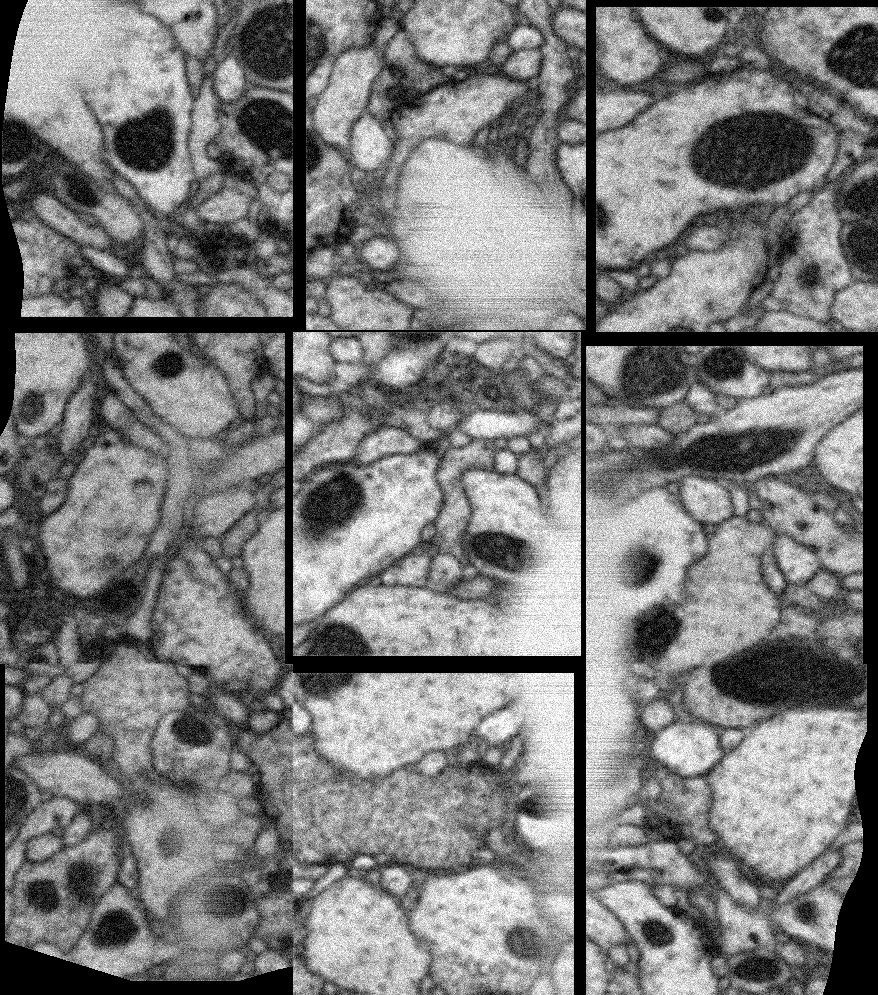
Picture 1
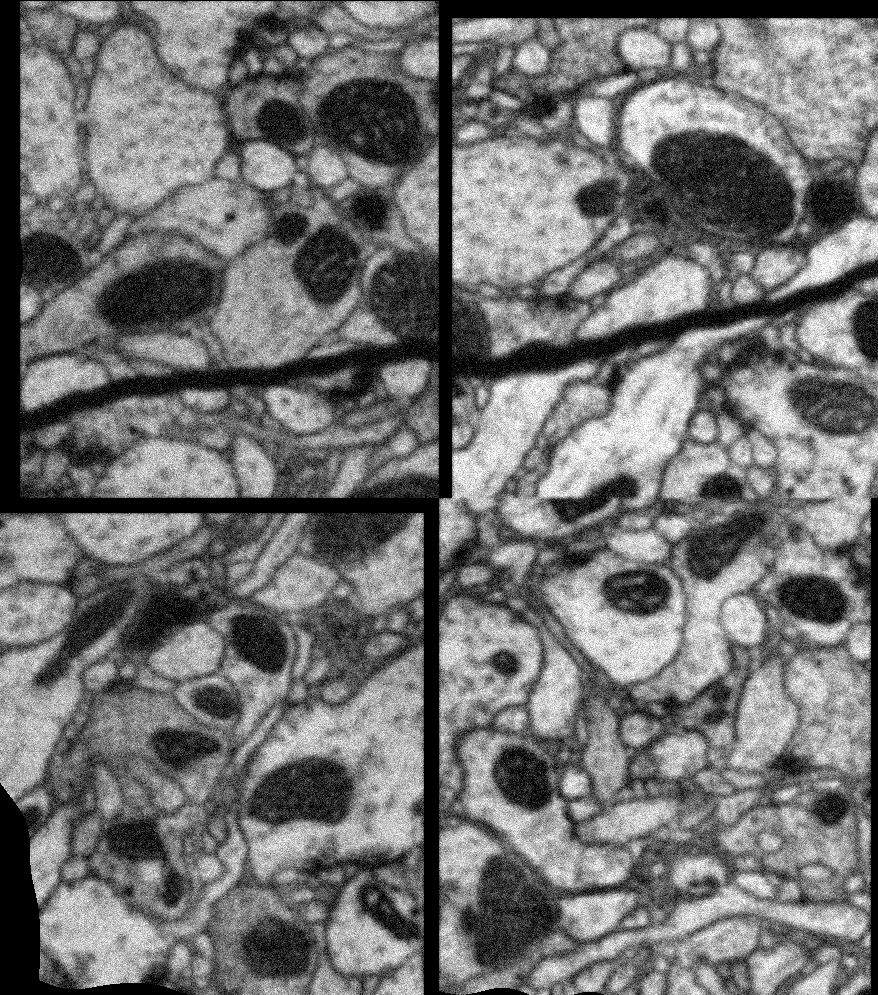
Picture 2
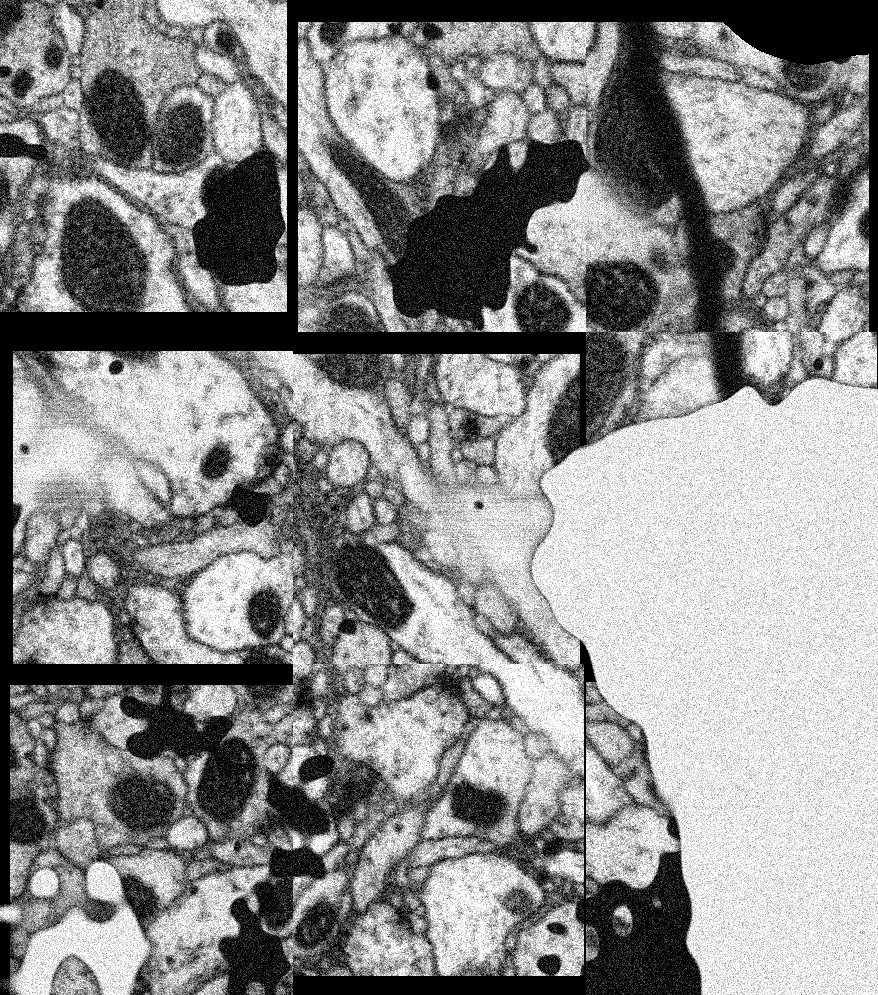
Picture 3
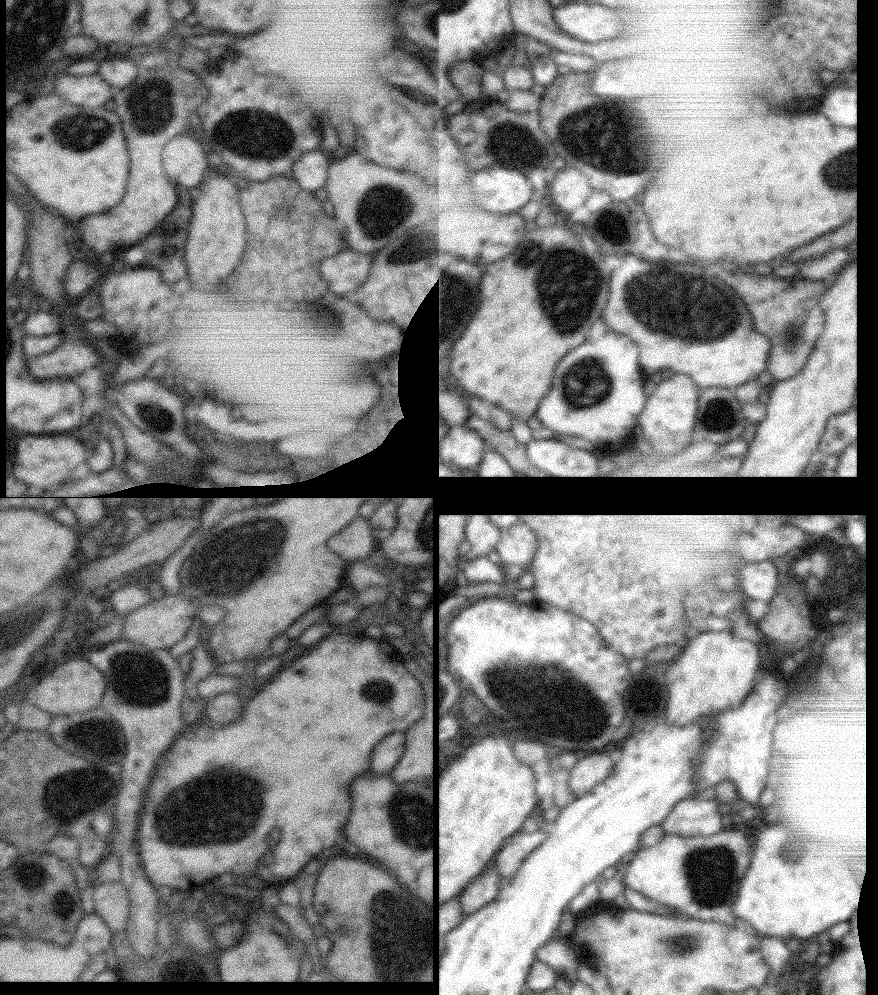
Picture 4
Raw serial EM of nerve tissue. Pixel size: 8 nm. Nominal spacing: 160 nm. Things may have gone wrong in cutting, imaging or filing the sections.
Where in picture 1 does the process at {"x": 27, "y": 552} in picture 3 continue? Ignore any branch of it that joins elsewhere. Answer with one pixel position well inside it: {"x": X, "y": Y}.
{"x": 576, "y": 28}

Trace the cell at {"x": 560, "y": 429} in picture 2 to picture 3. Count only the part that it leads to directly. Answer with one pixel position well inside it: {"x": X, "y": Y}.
{"x": 441, "y": 549}

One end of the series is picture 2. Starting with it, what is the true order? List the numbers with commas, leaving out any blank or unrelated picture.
2, 4, 3, 1

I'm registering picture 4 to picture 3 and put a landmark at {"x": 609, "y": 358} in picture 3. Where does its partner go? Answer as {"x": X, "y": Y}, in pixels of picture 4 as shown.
{"x": 670, "y": 292}

